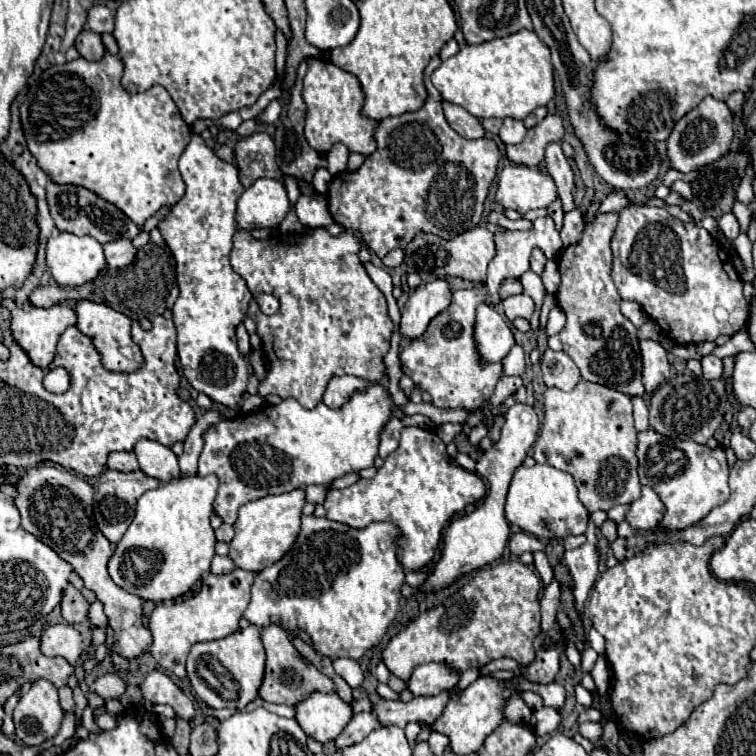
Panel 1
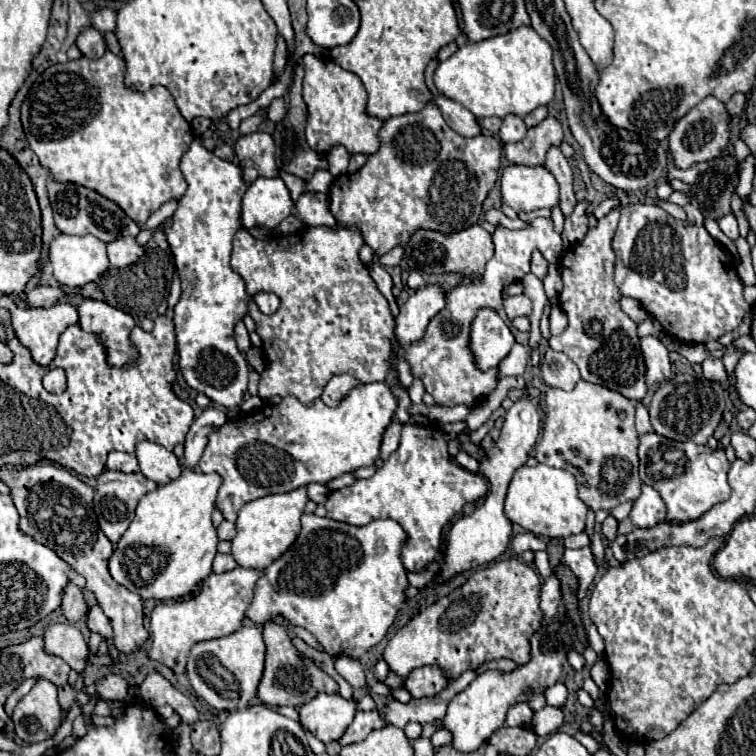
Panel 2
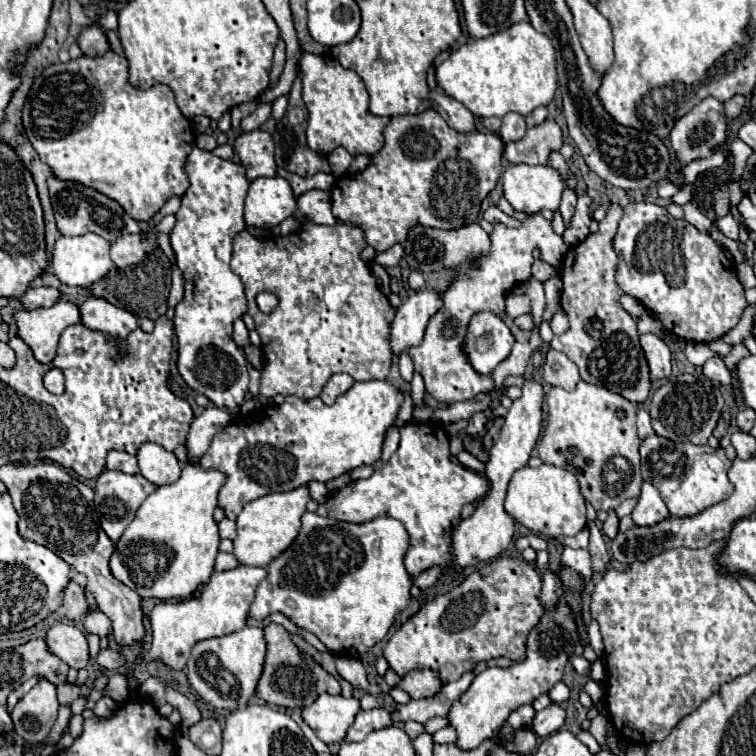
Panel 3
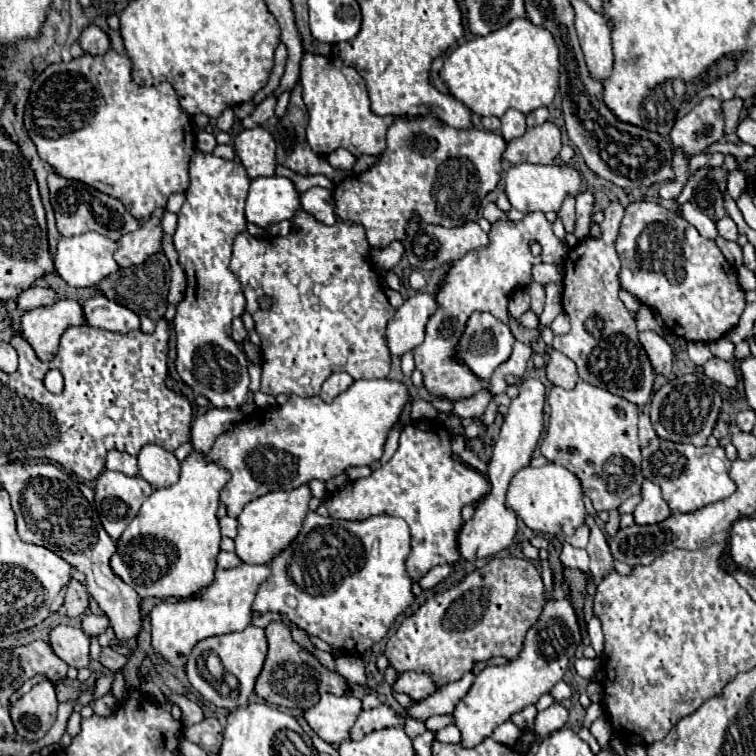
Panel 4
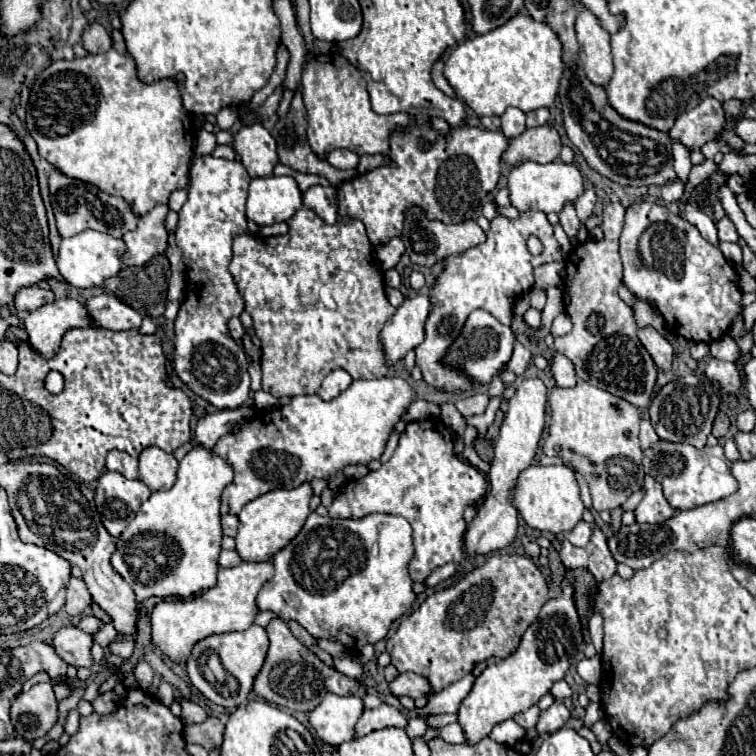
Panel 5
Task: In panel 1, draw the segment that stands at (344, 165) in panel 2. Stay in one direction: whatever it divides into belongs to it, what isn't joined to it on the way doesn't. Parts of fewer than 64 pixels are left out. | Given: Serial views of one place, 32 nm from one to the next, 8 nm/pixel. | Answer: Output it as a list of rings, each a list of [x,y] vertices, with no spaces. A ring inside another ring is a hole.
[[[341,143],[332,146],[332,150],[326,154],[326,158],[328,158],[328,172],[332,176],[336,176],[336,174],[340,174],[340,172],[346,170],[348,154],[350,154],[348,148]]]

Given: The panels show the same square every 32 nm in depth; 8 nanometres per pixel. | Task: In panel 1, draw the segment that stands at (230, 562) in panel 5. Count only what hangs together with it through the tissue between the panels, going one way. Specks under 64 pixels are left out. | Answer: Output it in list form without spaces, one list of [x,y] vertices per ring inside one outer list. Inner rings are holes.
[[[214,556],[210,572],[212,572],[212,574],[228,574],[228,572],[232,572],[234,568],[236,568],[236,564],[232,562],[230,556]]]

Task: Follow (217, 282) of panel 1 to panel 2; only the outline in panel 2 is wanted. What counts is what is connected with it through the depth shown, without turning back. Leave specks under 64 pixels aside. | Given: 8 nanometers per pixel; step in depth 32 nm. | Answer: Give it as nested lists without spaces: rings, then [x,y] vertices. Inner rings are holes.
[[[198,138],[190,144],[188,152],[180,164],[188,190],[180,198],[180,206],[174,212],[174,222],[166,228],[166,238],[174,254],[176,270],[182,278],[182,298],[174,306],[174,326],[176,326],[176,348],[178,348],[178,368],[188,382],[190,388],[196,392],[206,394],[214,404],[224,408],[236,408],[244,400],[246,386],[248,386],[248,362],[244,354],[238,350],[234,340],[234,324],[236,320],[244,318],[248,312],[248,294],[244,288],[244,280],[232,272],[230,268],[230,254],[232,254],[232,238],[242,228],[240,212],[242,212],[242,196],[248,190],[248,184],[242,178],[242,168],[234,162],[226,162],[206,150]]]

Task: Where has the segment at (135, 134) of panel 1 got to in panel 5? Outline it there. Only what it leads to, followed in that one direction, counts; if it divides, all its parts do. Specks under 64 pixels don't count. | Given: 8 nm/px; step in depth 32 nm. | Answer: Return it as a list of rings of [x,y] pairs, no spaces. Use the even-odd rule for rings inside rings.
[[[114,48],[86,58],[56,60],[36,80],[30,92],[26,126],[38,144],[40,156],[60,168],[66,176],[90,182],[108,194],[118,194],[140,216],[158,204],[166,204],[172,190],[188,184],[188,162],[192,156],[192,116],[182,106],[180,86],[172,80],[144,84],[136,76],[132,56],[118,54]]]

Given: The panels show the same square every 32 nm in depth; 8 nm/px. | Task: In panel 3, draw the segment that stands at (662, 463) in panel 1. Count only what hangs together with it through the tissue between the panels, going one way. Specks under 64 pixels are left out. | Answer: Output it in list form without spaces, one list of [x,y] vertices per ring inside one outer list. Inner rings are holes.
[[[650,436],[642,442],[640,454],[642,478],[650,484],[656,484],[672,516],[694,516],[696,512],[702,512],[704,508],[726,500],[734,492],[734,486],[728,480],[730,460],[726,458],[722,448],[696,446],[692,442],[676,444],[662,436]]]

